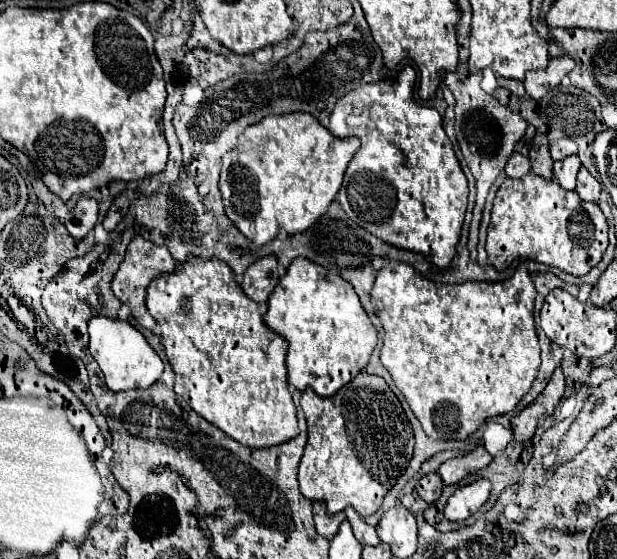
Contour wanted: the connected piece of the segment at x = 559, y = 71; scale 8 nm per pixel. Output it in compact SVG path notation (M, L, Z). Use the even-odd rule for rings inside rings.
M562 56L562 58L552 58L550 64L544 70L532 70L526 72L526 80L524 80L524 88L528 92L530 98L540 100L544 98L552 88L556 88L562 78L576 66L576 62L570 56Z

